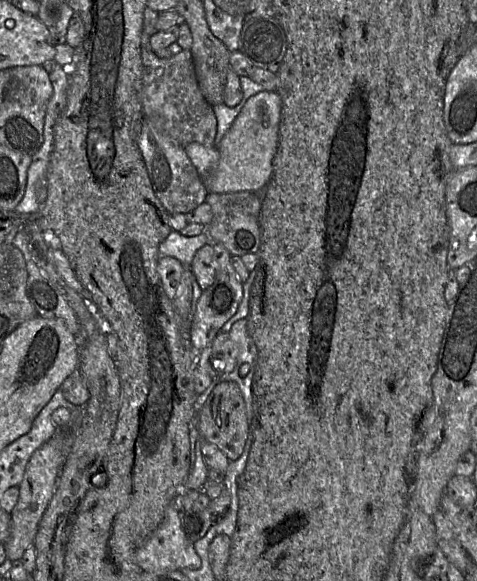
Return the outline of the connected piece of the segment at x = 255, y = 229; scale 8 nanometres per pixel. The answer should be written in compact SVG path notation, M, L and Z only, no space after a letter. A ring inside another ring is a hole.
M231 192L208 193L206 196L212 210L212 219L206 226L206 232L212 243L222 244L231 256L243 256L258 253L260 248L259 214L262 201L257 193Z

